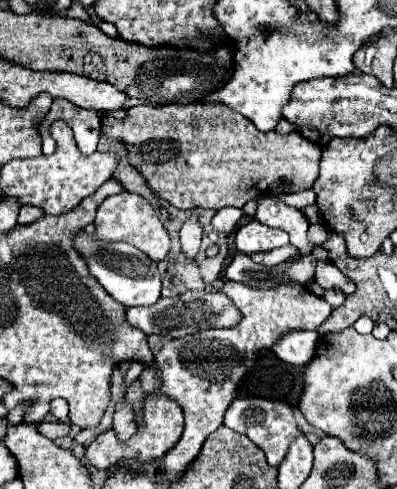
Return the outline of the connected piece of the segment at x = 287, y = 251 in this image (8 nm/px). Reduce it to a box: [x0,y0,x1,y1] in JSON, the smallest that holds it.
[252,244,298,266]

